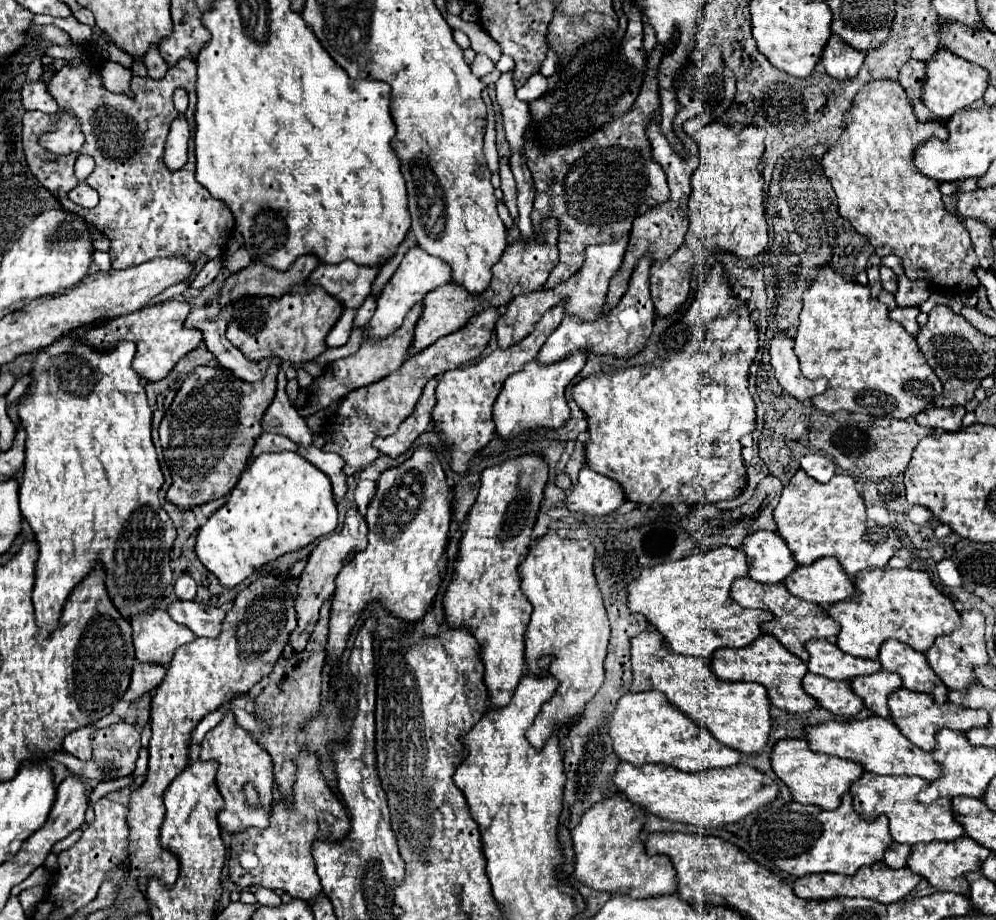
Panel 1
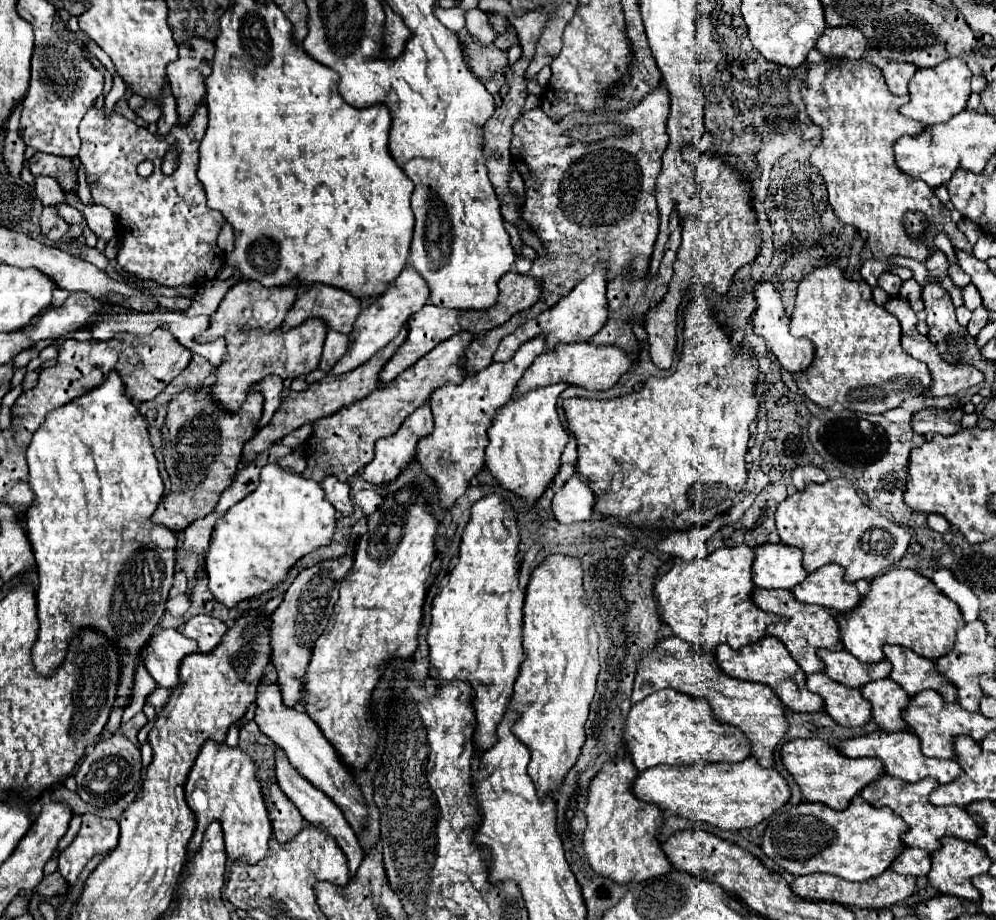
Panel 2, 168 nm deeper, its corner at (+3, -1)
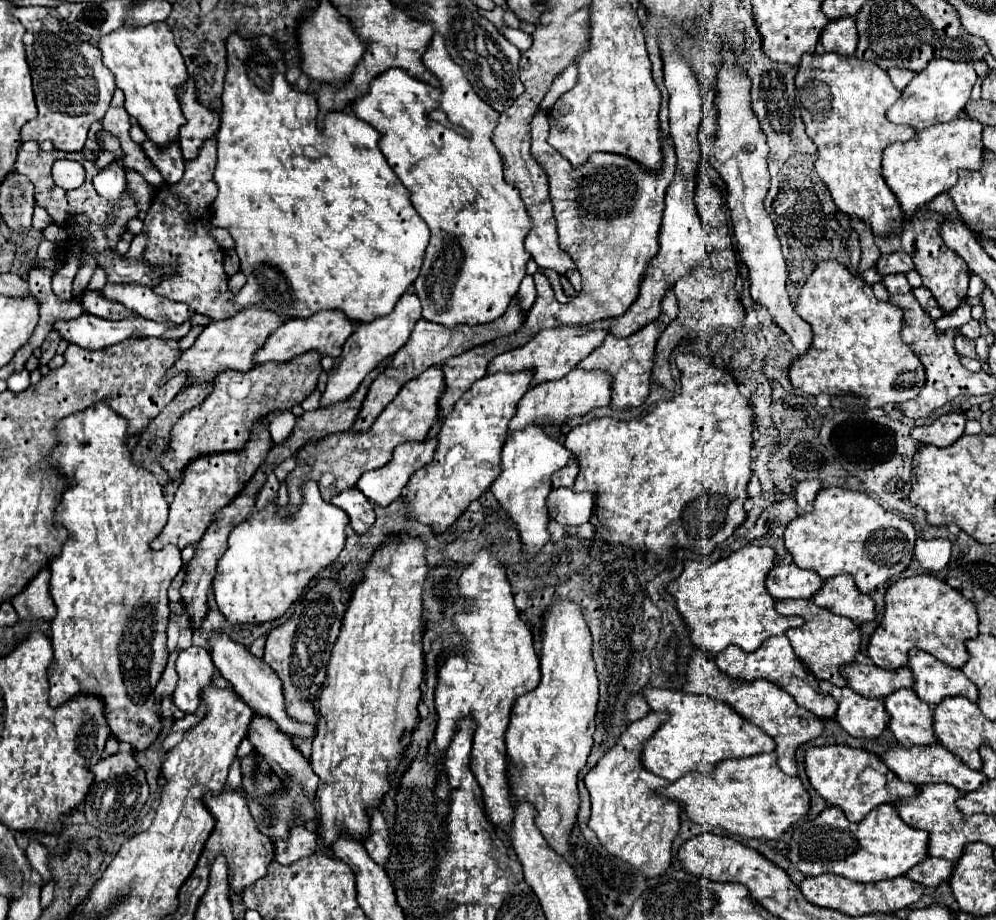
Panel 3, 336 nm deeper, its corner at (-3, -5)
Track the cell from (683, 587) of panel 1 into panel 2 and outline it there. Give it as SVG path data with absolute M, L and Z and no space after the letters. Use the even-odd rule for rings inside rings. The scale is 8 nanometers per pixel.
M747 545L723 547L704 559L681 561L676 558L671 571L655 581L661 621L671 627L675 637L703 651L713 651L721 643L741 649L765 637L767 625L777 623L781 617L759 609L751 599L755 589L751 579L753 559L755 553Z

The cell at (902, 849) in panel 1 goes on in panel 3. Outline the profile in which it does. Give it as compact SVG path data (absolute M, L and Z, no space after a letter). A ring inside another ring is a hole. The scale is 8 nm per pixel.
M927 857L925 861L921 861L919 865L915 865L913 869L909 869L905 875L911 881L917 881L921 885L929 885L929 887L937 887L943 881L949 879L953 871L953 863L945 861L945 859L935 859L935 857Z

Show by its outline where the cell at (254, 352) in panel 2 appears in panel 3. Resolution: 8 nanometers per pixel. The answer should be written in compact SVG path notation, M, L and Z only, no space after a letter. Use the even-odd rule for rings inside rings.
M307 351L283 363L271 361L255 365L247 373L235 369L219 373L211 395L203 403L187 411L175 423L173 435L169 439L169 451L165 457L161 457L163 469L167 469L169 475L175 481L179 481L181 471L185 469L185 463L189 463L189 459L213 451L229 451L229 449L237 451L237 447L243 447L245 439L249 439L249 431L255 419L265 417L269 411L283 411L301 403L307 395L315 391L321 371L323 371L321 353Z

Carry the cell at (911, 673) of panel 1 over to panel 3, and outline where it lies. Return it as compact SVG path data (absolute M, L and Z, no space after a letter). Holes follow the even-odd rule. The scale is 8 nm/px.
M919 649L909 651L907 665L913 673L911 689L921 701L929 703L931 707L935 707L943 697L953 697L953 695L963 695L969 701L977 703L975 685L963 675L961 669L953 669Z

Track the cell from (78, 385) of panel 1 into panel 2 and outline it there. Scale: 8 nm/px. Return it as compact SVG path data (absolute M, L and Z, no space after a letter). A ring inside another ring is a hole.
M111 371L103 387L95 387L87 395L47 413L45 423L37 429L27 449L27 465L29 485L37 497L35 505L25 513L27 537L33 545L39 575L39 637L33 647L33 665L41 675L53 675L63 663L73 637L83 629L95 629L107 635L107 639L113 639L115 647L123 651L123 675L119 675L115 705L127 707L133 695L137 655L165 613L165 601L175 573L177 535L151 523L151 515L165 489L147 423L127 399L121 377Z

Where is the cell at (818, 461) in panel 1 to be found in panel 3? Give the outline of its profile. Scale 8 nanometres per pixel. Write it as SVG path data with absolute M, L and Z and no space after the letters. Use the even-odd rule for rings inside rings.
M813 479L813 481L801 481L797 487L795 487L795 501L799 505L801 511L811 511L813 507L813 499L817 495L817 491L823 489L823 483L819 479Z

